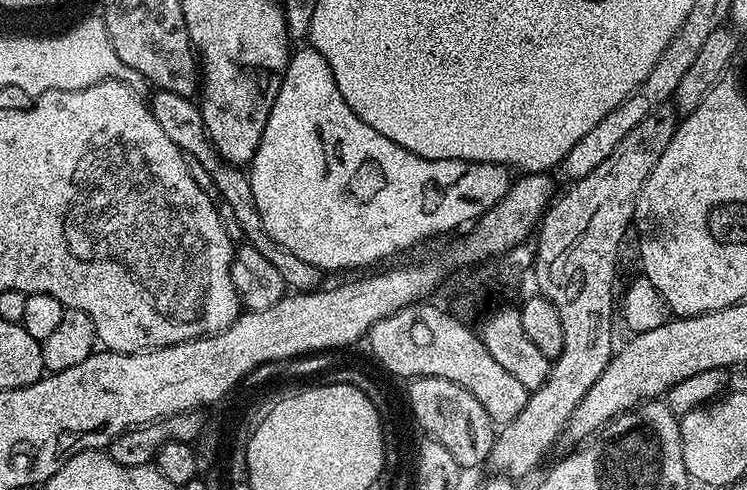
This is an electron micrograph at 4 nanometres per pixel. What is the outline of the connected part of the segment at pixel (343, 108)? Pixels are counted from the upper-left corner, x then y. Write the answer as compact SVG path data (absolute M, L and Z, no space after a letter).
M305 46L291 53L288 57L288 65L282 78L282 86L278 90L278 98L274 98L274 106L268 115L266 130L258 142L258 150L254 154L250 165L250 179L254 190L254 202L262 222L269 232L270 238L275 243L286 246L290 254L298 254L302 262L310 262L318 266L325 273L336 272L339 268L364 268L367 264L376 264L387 256L396 256L431 236L440 236L443 232L452 232L455 228L471 225L482 214L486 214L510 190L514 179L513 173L502 164L490 162L469 162L468 160L435 160L434 158L422 158L402 146L398 142L390 142L386 134L378 134L374 126L366 126L350 106L346 106L346 98L342 98L342 90L338 90L338 82L334 82L334 70L330 70L330 62L318 54L318 50L311 46Z

